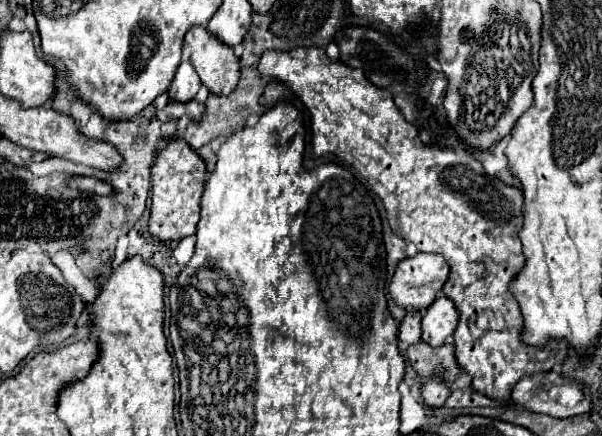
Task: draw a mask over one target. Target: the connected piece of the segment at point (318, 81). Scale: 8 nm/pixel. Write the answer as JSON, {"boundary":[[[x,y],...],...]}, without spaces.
{"boundary":[[[295,48],[289,52],[267,50],[261,56],[259,72],[267,80],[285,82],[311,112],[311,134],[313,134],[313,156],[333,154],[343,166],[355,172],[355,176],[365,178],[375,194],[383,200],[387,210],[387,220],[391,230],[407,240],[417,244],[419,252],[437,252],[445,256],[451,266],[449,280],[443,286],[443,294],[449,296],[461,312],[459,326],[453,334],[455,338],[455,360],[459,368],[471,374],[471,388],[495,400],[499,406],[513,404],[511,388],[523,376],[533,376],[537,372],[547,372],[555,364],[561,364],[569,352],[565,340],[549,340],[545,346],[535,348],[523,342],[523,318],[519,304],[509,290],[513,276],[517,276],[525,264],[521,252],[519,230],[523,226],[523,192],[519,188],[501,182],[497,176],[487,176],[483,166],[461,150],[435,148],[419,140],[415,128],[403,120],[395,108],[391,94],[373,86],[363,70],[349,68],[339,62],[331,62],[321,48]]]}

